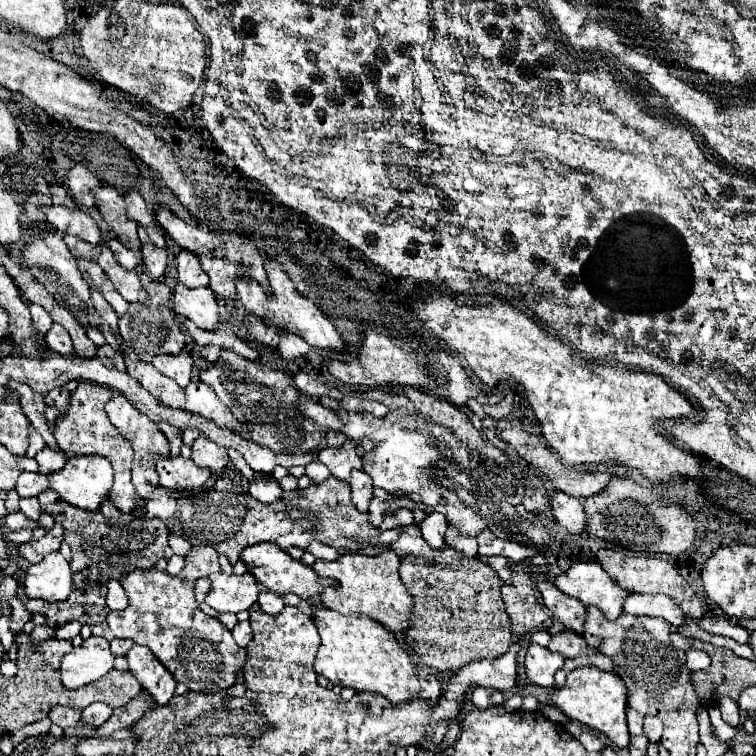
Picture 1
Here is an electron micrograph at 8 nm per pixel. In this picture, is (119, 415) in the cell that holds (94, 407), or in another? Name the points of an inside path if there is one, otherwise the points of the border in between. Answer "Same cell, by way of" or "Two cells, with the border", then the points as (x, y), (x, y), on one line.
Two cells, with the border (115, 392), (112, 399), (106, 403), (105, 410), (110, 418), (110, 423), (118, 430), (122, 437), (128, 439), (132, 444), (133, 463), (131, 469)

